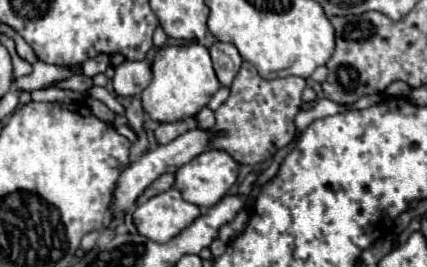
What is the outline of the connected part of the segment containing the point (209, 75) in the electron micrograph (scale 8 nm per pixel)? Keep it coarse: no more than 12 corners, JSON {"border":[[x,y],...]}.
{"border":[[204,45],[160,47],[142,91],[158,123],[196,115],[220,89]]}

